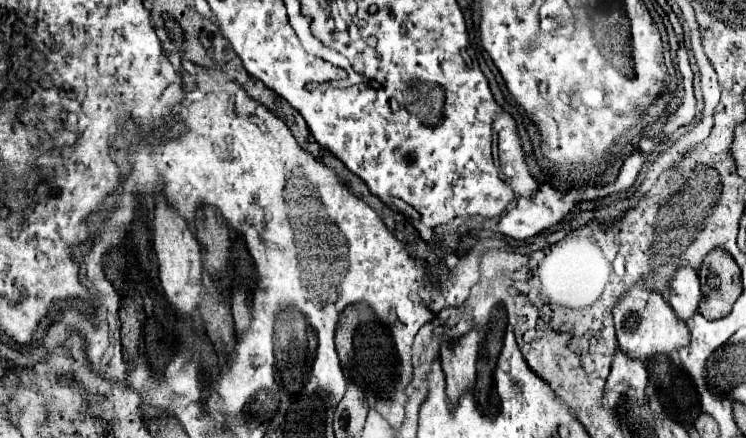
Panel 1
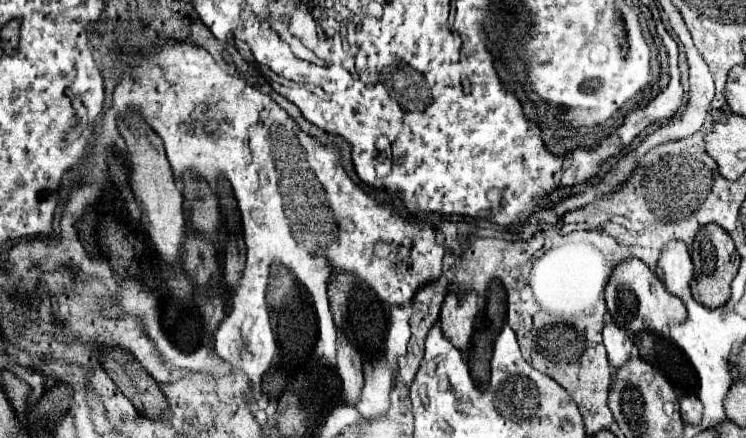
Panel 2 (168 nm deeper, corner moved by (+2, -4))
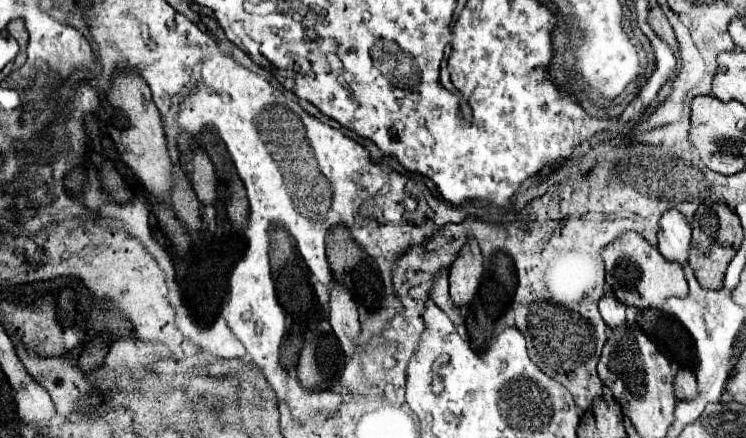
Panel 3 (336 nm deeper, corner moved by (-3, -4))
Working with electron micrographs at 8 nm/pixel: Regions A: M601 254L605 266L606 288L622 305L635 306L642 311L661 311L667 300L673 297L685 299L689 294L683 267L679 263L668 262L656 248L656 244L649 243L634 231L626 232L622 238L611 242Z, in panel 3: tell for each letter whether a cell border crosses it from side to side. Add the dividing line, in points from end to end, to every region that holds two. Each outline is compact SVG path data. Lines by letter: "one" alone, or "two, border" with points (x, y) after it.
A: one

